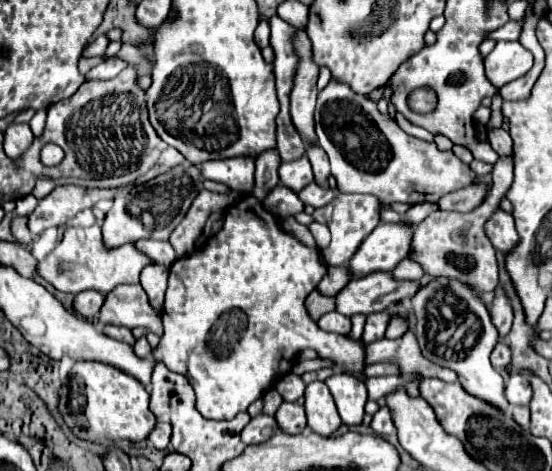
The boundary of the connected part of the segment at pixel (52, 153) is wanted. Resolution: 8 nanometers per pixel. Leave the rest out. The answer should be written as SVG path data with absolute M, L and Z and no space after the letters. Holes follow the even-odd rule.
M48 143L41 151L41 158L46 165L48 165L48 163L60 163L62 161L62 149L52 143ZM46 147L49 148L45 149Z

